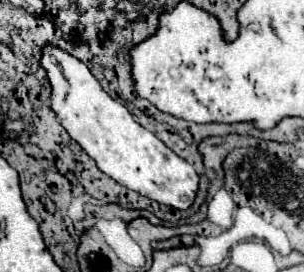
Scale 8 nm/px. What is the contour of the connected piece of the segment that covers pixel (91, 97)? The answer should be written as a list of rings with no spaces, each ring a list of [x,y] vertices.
[[[47,45],[43,49],[41,67],[49,75],[49,83],[53,87],[51,107],[61,125],[105,175],[115,179],[119,185],[173,209],[189,209],[193,205],[199,191],[197,171],[185,159],[175,155],[149,129],[141,127],[123,103],[111,99],[85,63],[65,51],[59,51],[57,47]]]

